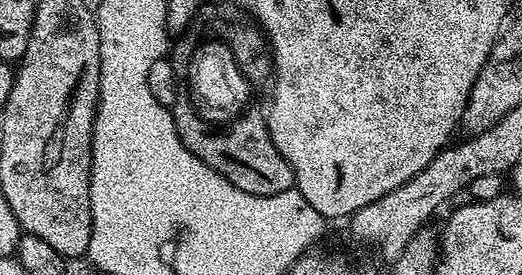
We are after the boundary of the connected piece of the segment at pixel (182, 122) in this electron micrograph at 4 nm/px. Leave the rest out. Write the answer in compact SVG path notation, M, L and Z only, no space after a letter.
M178 93L171 109L179 140L183 140L187 152L199 156L207 168L215 168L215 172L235 184L235 188L243 188L243 192L251 192L251 196L279 196L279 192L294 189L291 164L287 164L279 148L275 148L266 115L262 111L260 114L250 109L228 124L214 128L201 118L188 93Z

